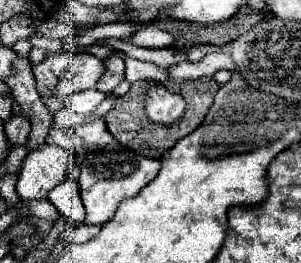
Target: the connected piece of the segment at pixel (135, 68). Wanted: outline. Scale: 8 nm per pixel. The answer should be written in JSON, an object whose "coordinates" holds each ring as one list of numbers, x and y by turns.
{"coordinates":[[126,56,125,79,130,84,144,79,152,79,165,83,169,81,169,76,165,69,151,62,140,61]]}

